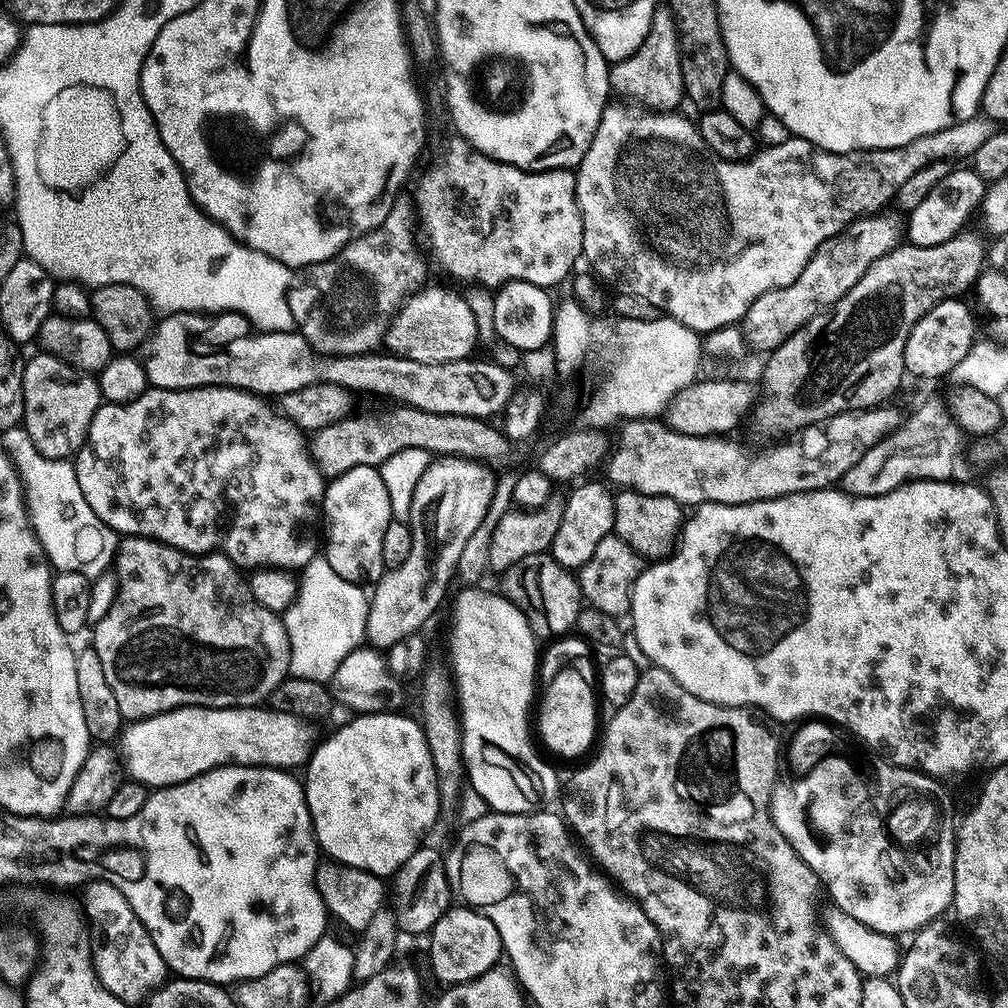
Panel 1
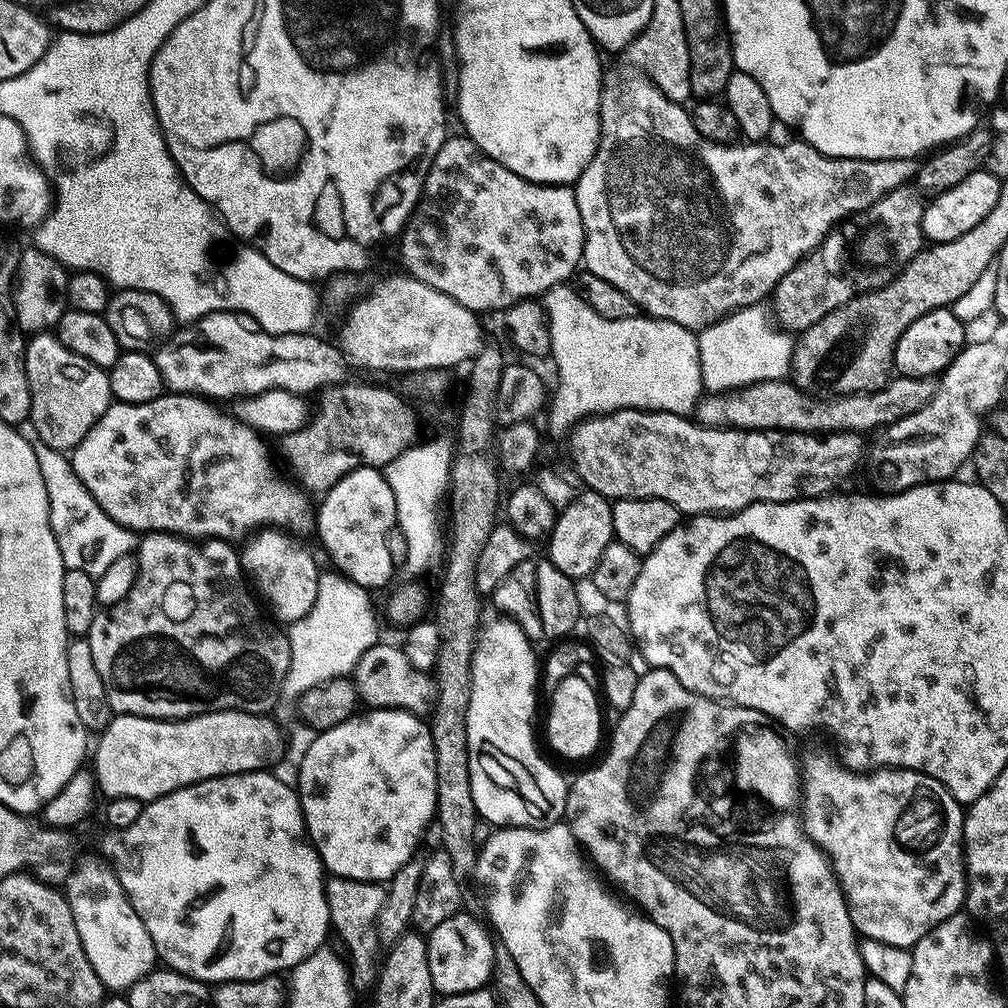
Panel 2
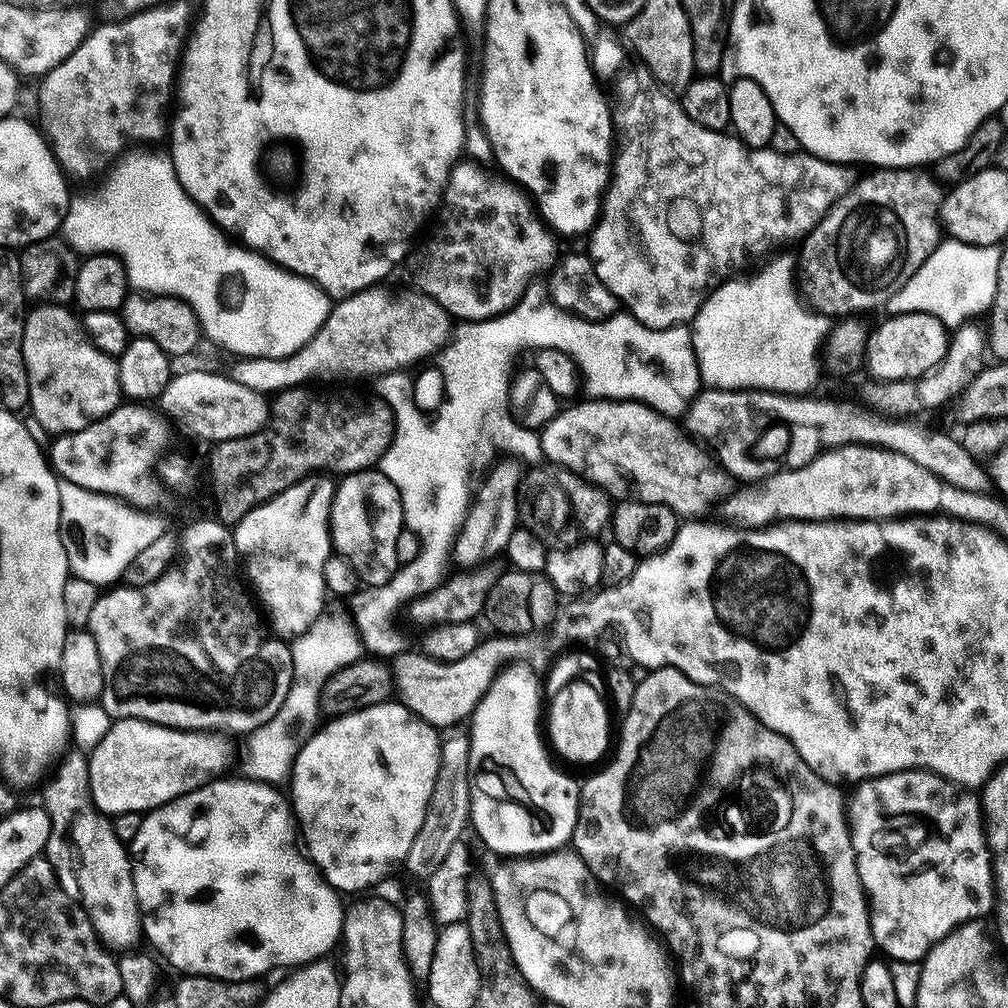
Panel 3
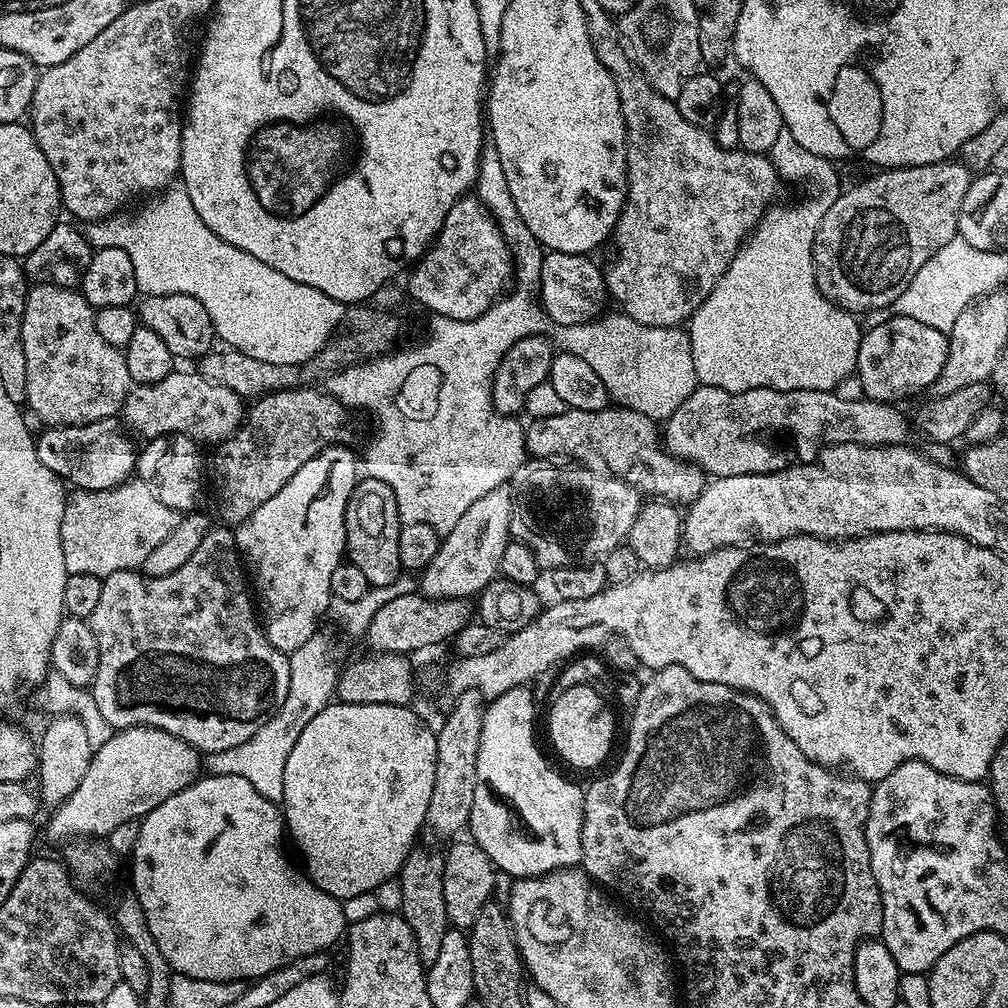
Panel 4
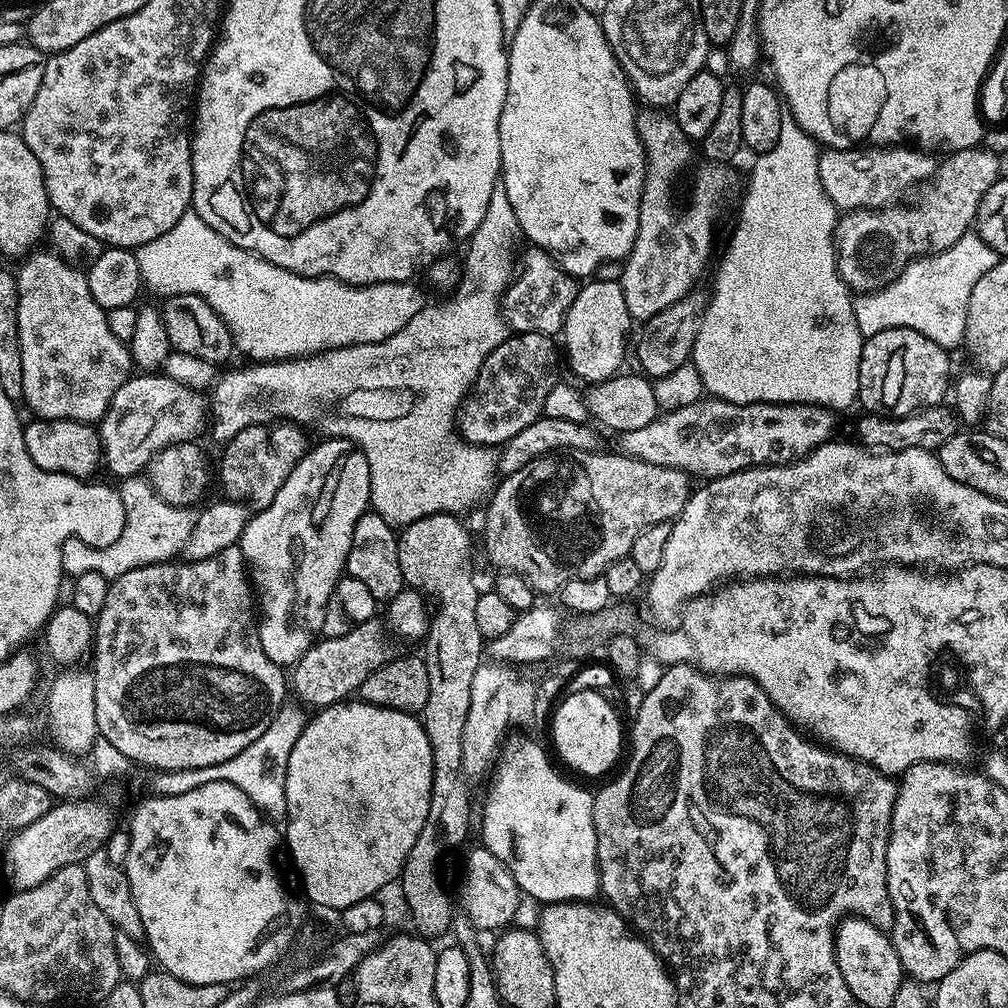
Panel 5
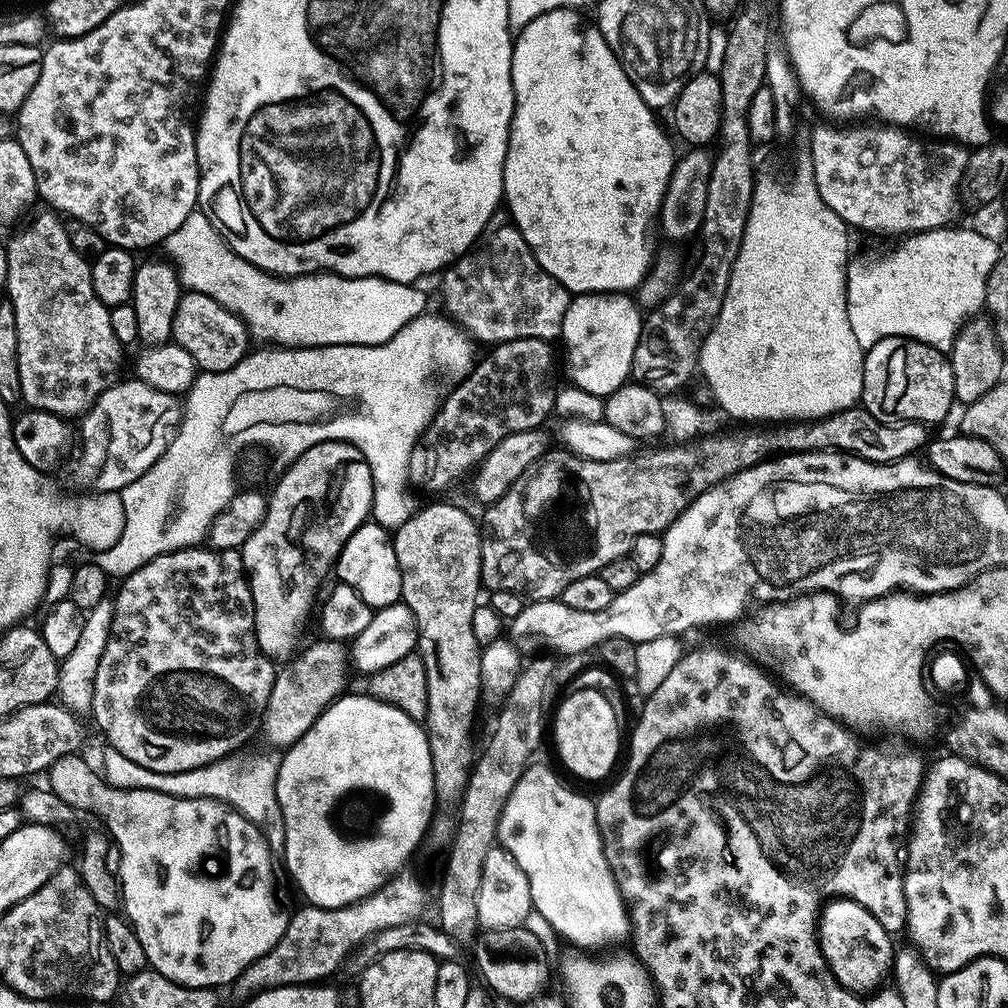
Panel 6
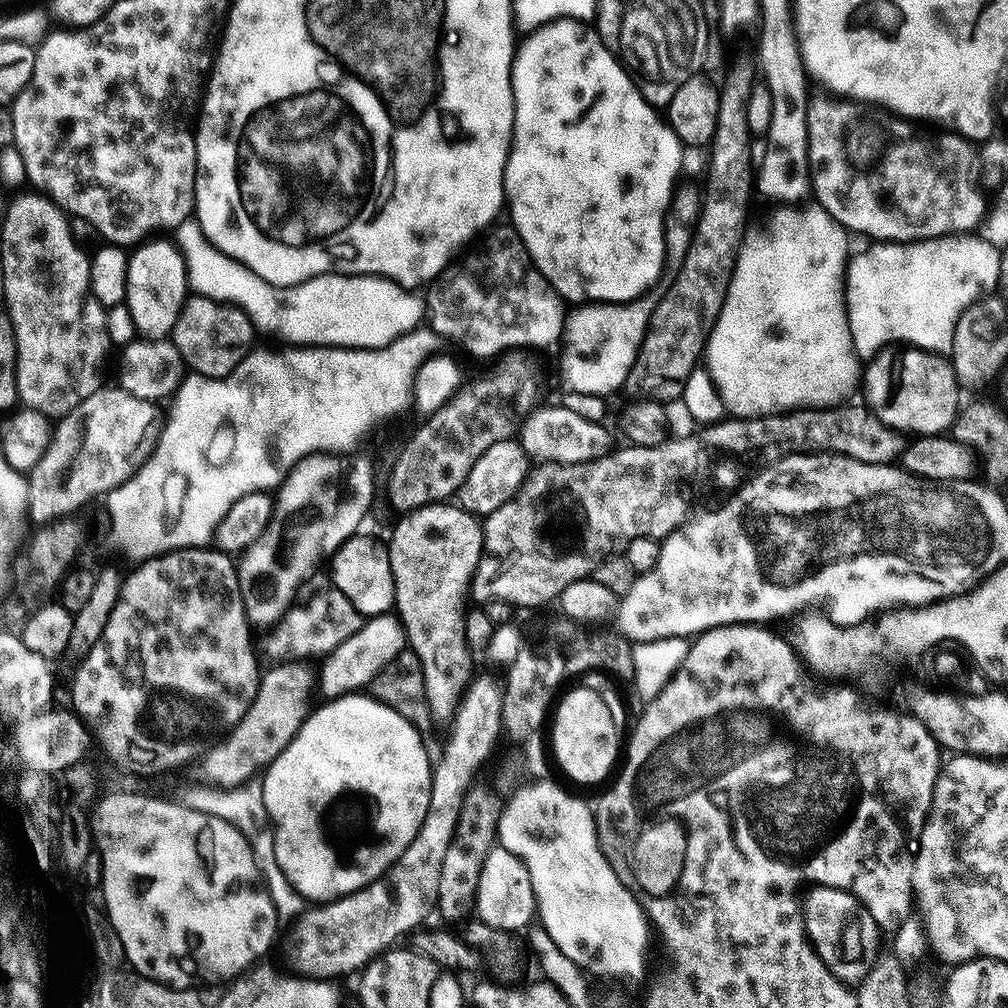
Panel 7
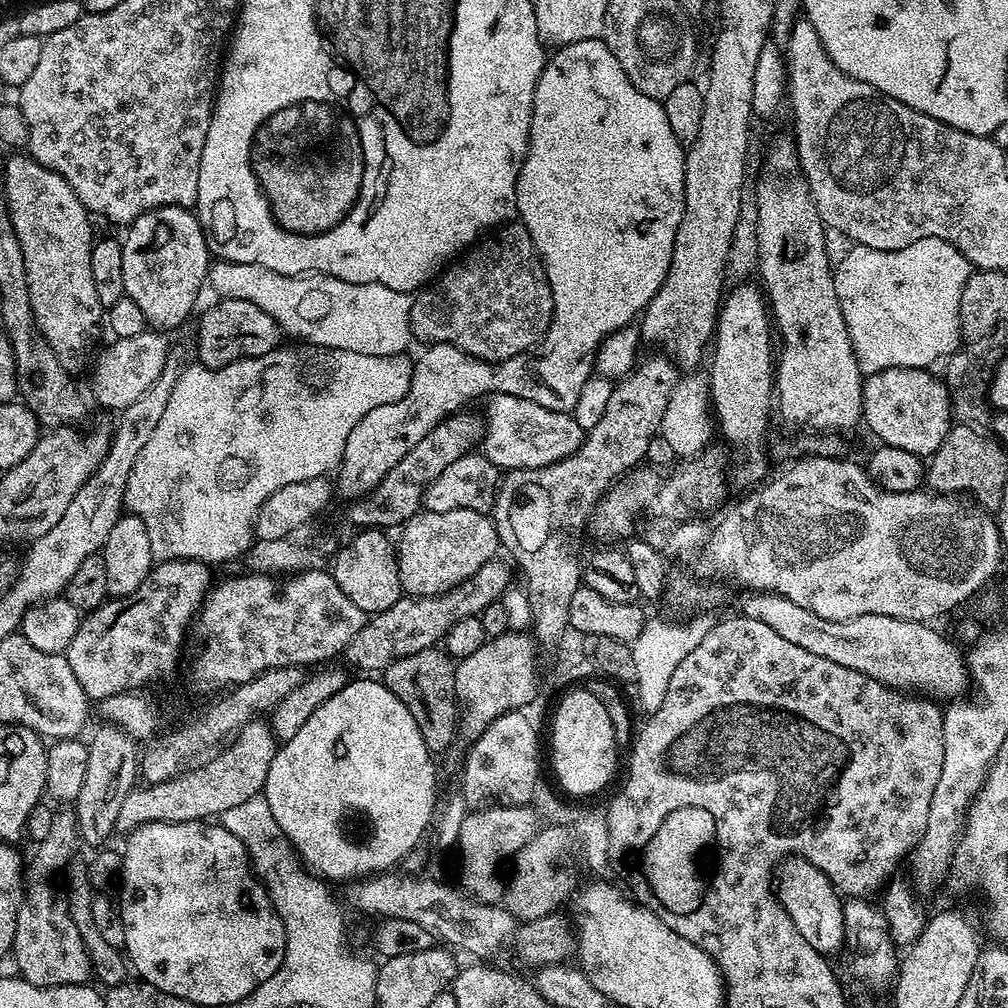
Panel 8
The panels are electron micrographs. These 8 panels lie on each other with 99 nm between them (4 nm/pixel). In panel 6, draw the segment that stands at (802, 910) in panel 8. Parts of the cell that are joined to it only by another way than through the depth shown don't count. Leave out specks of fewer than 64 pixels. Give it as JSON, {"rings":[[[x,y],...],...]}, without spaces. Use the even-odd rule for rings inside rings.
{"rings":[[[833,898],[825,903],[818,921],[818,935],[820,938],[820,949],[826,958],[829,970],[834,974],[834,978],[843,988],[857,994],[872,994],[877,991],[889,979],[892,971],[894,959],[894,947],[892,948],[893,937],[884,929],[882,922],[870,914],[858,902],[845,900],[843,898]]]}

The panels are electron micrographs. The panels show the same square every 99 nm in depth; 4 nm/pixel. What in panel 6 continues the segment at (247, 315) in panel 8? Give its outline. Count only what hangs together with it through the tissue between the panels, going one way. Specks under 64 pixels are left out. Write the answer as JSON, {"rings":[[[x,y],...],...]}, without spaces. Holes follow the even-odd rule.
{"rings":[[[185,291],[181,295],[178,310],[174,314],[172,340],[182,346],[190,358],[194,358],[200,372],[230,370],[250,351],[248,327],[230,310],[226,310],[226,306],[214,302],[214,298],[201,292]]]}

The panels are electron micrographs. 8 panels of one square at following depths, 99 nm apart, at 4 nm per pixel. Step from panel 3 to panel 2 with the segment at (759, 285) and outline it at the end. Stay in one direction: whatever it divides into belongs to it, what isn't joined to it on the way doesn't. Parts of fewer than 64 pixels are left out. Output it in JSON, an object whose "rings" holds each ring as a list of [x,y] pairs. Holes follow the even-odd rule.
{"rings":[[[758,303],[738,308],[700,329],[700,383],[709,393],[727,394],[749,384],[782,380],[791,373],[793,333],[778,326],[764,307]]]}

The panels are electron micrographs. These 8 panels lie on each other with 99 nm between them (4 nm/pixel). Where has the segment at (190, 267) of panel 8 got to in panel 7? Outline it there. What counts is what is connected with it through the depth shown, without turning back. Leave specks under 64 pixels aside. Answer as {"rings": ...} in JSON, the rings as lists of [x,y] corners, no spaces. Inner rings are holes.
{"rings":[[[149,239],[131,249],[124,295],[134,326],[141,337],[162,340],[171,337],[178,314],[190,295],[188,267],[184,255],[171,239]]]}

